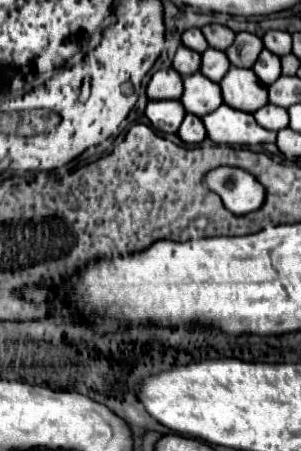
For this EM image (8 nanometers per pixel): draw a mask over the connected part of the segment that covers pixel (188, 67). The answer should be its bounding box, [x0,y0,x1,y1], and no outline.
[172,46,200,76]

